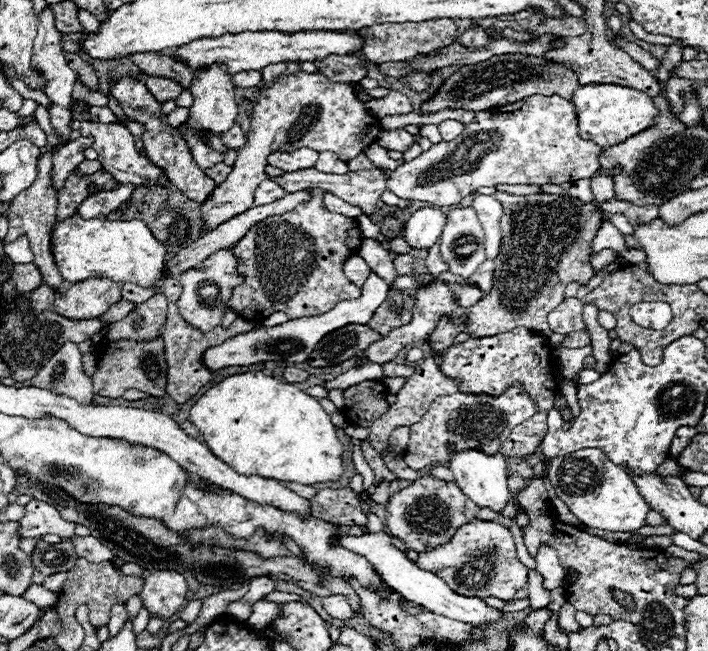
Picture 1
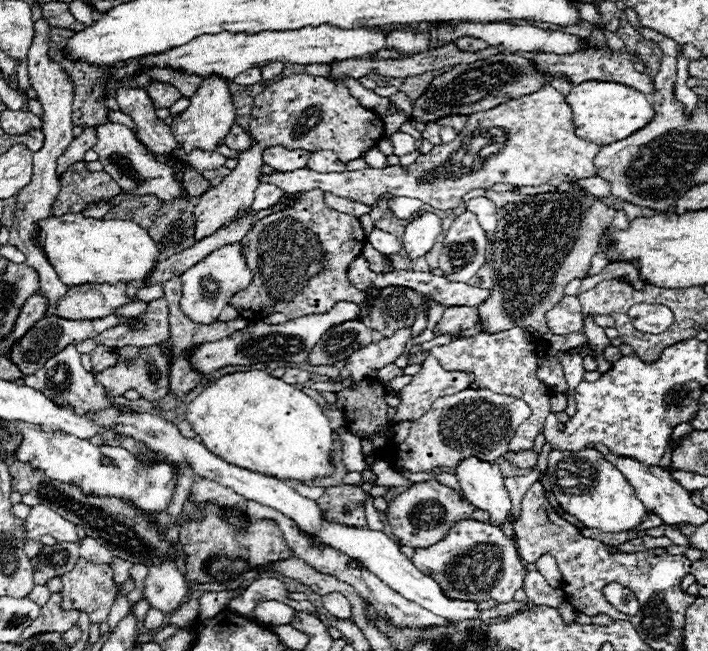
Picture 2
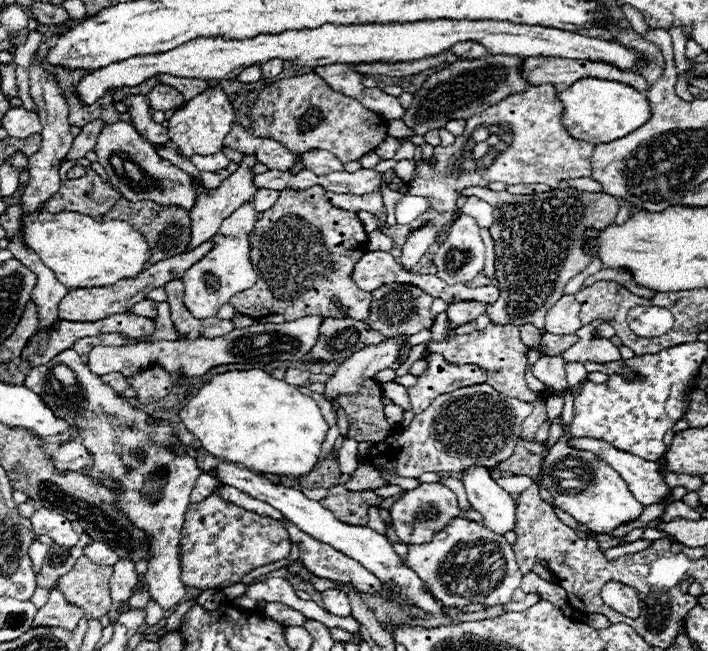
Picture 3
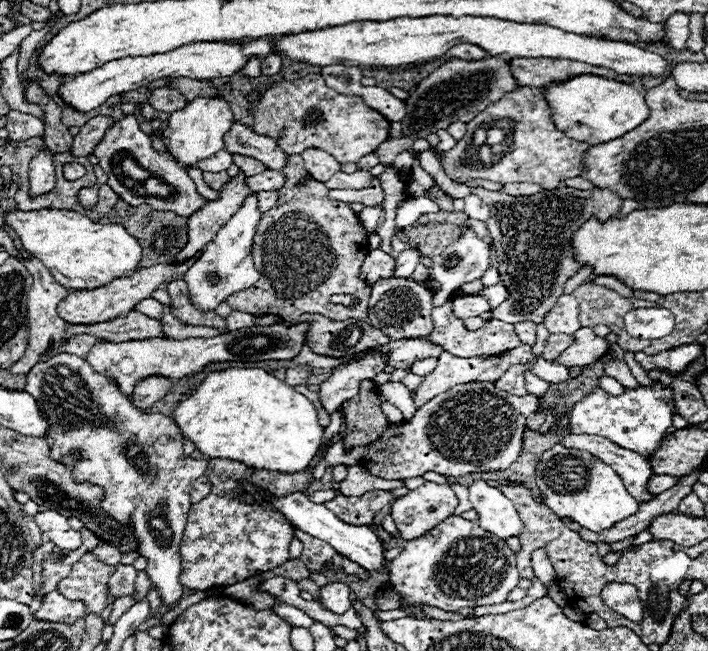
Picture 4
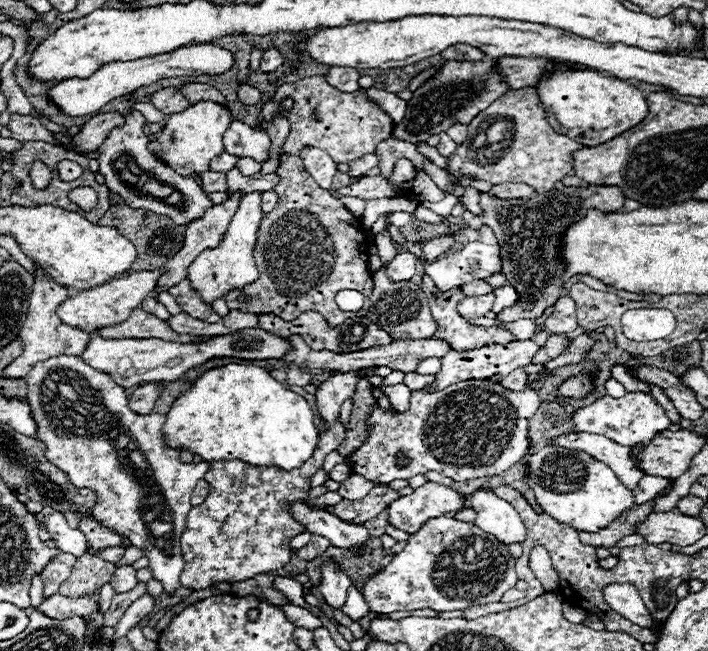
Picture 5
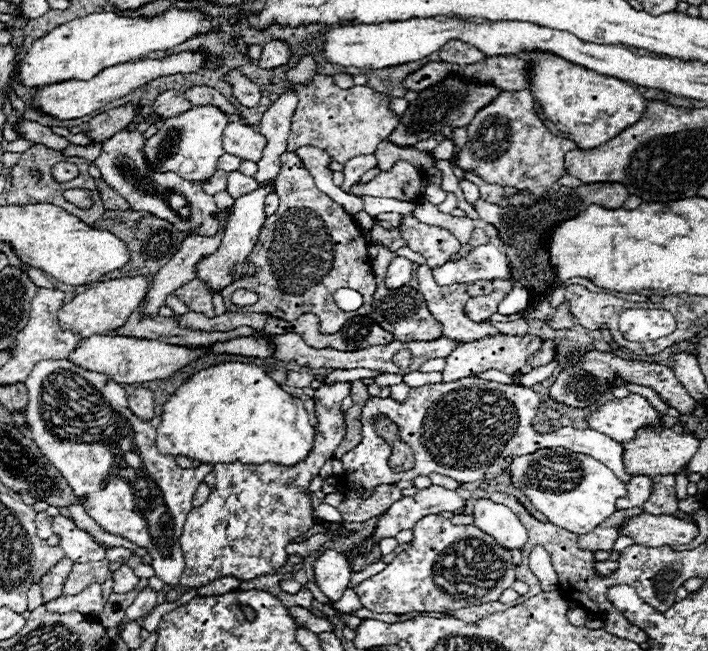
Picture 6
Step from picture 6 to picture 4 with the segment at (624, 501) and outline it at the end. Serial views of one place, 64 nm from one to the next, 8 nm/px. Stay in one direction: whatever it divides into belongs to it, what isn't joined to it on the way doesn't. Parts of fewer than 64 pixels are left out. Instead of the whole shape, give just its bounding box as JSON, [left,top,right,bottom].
[646,476,676,496]

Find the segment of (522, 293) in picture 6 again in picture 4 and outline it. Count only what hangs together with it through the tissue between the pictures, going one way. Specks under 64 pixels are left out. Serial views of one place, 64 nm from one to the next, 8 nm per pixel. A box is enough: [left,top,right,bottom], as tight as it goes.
[482,284,510,308]

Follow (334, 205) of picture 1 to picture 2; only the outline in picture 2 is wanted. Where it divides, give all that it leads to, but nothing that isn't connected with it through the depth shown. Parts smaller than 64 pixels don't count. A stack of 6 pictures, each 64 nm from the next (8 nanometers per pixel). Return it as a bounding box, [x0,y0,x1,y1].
[324,194,376,216]

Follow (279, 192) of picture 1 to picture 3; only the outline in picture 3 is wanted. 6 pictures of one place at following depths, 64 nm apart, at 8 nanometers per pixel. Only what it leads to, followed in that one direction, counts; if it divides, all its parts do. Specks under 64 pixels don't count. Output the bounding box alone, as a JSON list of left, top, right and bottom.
[254,188,280,212]

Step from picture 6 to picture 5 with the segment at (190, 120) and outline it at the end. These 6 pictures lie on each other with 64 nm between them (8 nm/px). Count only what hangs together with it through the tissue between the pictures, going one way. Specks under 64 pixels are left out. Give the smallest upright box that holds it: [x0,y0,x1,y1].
[148,102,232,176]

